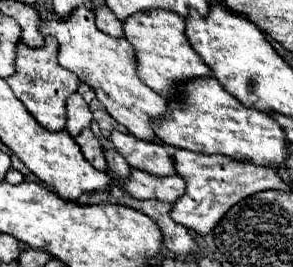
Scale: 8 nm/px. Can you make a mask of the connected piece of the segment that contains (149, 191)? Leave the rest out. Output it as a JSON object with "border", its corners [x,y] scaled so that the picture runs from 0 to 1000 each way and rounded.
{"border":[[[447,637],[447,667],[420,689],[420,704],[468,749],[529,742],[549,757],[597,764],[631,719],[631,674],[618,659],[536,667],[474,637]]]}

